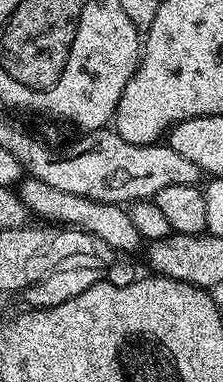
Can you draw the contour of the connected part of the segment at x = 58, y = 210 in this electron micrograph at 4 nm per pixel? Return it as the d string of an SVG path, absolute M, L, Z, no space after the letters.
M26 178L17 185L18 197L24 202L27 213L43 216L43 221L57 222L62 226L73 226L92 234L96 238L104 238L115 253L134 252L143 247L144 241L140 230L132 226L129 211L120 204L105 204L92 198L80 198L80 194L67 194L64 190L56 190L56 186L48 186L48 182L40 182Z

